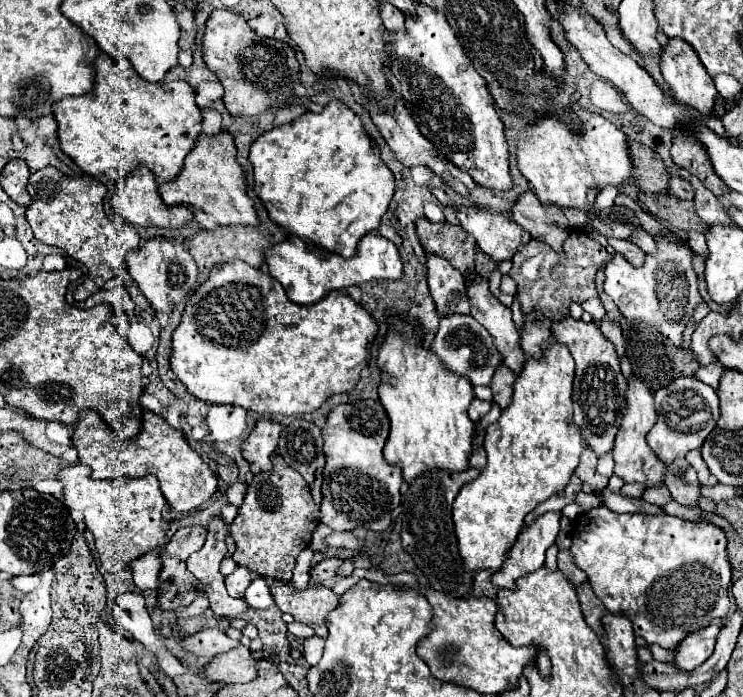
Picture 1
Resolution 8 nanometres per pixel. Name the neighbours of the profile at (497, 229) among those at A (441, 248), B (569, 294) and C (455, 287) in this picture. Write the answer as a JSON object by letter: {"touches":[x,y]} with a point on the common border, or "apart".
{"A":{"touches":[469,234]},"B":{"touches":[519,247]},"C":"apart"}

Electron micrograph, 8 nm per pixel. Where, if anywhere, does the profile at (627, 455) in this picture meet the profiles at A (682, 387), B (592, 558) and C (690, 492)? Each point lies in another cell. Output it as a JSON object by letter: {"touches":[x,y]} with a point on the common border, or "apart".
{"A":{"touches":[651,429]},"B":"apart","C":{"touches":[663,474]}}

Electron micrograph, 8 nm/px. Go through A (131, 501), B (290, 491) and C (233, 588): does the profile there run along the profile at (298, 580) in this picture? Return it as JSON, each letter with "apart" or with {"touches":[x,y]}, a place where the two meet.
{"A":"apart","B":{"touches":[295,561]},"C":"apart"}

